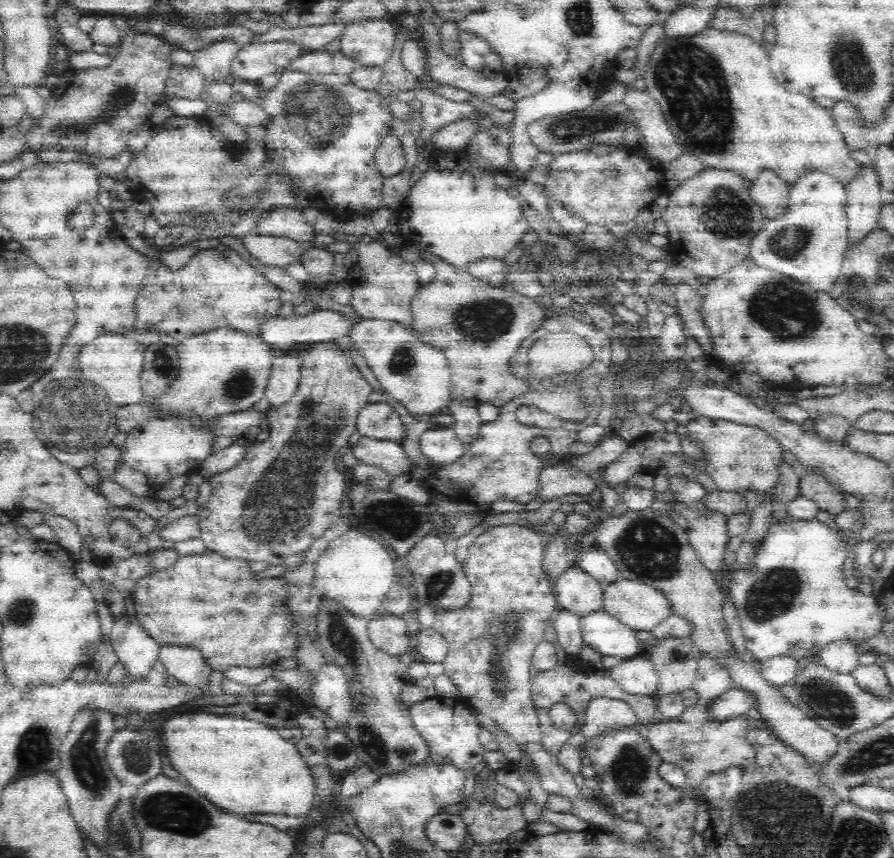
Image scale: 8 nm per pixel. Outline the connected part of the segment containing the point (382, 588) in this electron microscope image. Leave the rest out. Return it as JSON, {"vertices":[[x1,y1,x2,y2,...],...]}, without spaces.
{"vertices":[[347,530,329,542,316,562,314,586,328,599,334,599,354,615,370,620,377,616,394,577,402,570,401,562,392,558,390,552,362,530]]}

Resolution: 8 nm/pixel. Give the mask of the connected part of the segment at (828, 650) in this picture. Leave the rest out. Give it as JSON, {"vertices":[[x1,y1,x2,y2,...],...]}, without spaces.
{"vertices":[[846,639,825,642,818,650,812,652,815,659,824,668,835,673,850,673,860,665,855,642]]}

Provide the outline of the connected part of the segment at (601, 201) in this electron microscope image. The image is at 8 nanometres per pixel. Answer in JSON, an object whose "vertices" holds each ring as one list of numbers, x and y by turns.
{"vertices":[[615,144,604,154,582,150,554,155,543,186,570,214,587,225,606,227,632,222,640,210,649,208,658,196,665,194,666,179,660,161,643,156,636,148]]}

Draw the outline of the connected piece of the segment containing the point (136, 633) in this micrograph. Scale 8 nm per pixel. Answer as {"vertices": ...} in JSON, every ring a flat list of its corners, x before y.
{"vertices":[[120,616,115,618,109,632,111,645,118,655,118,660,126,667,130,680,145,677,156,663,159,648,157,640,150,636,138,617]]}

